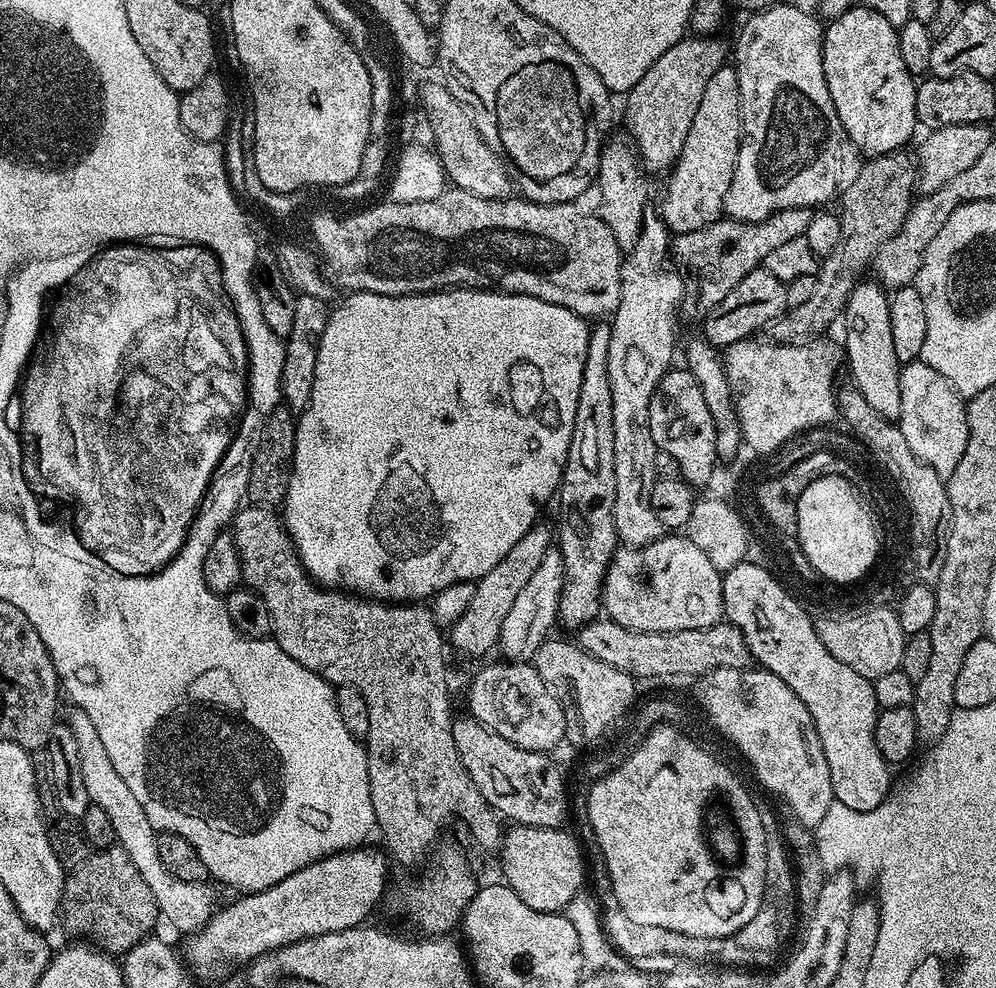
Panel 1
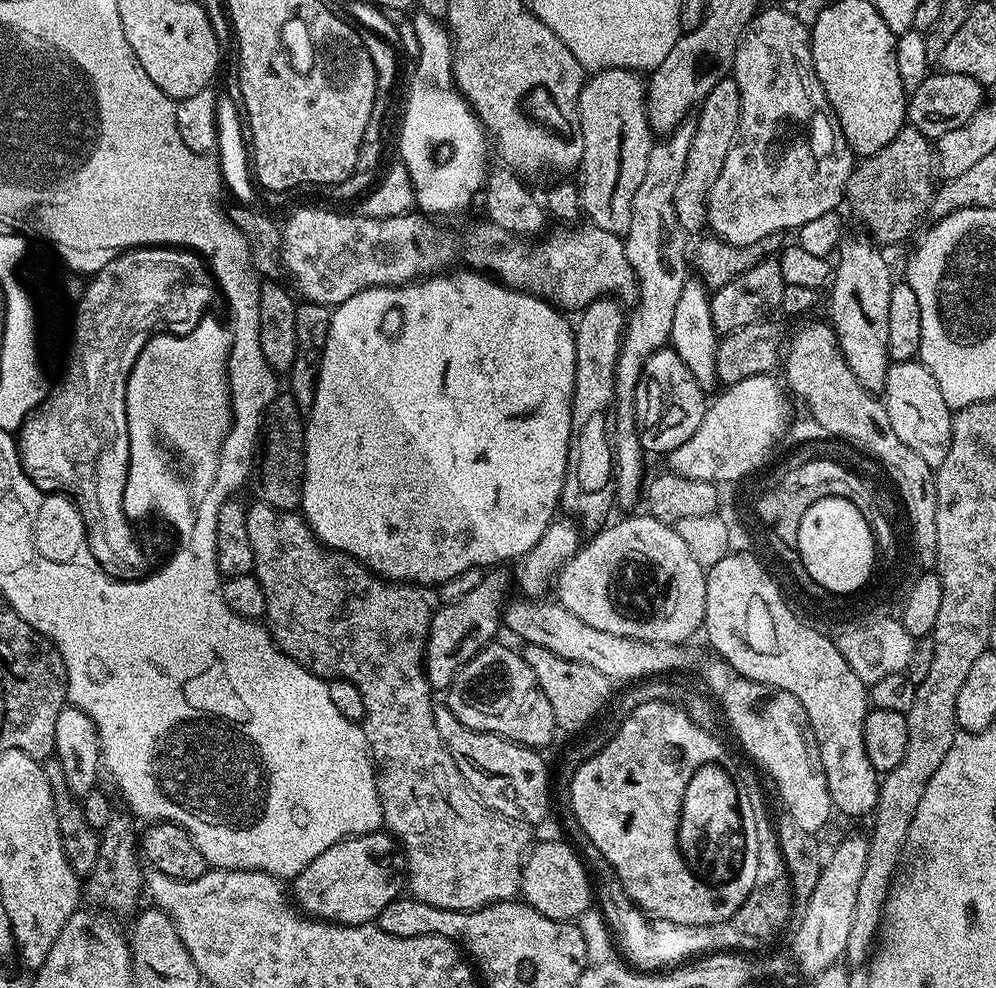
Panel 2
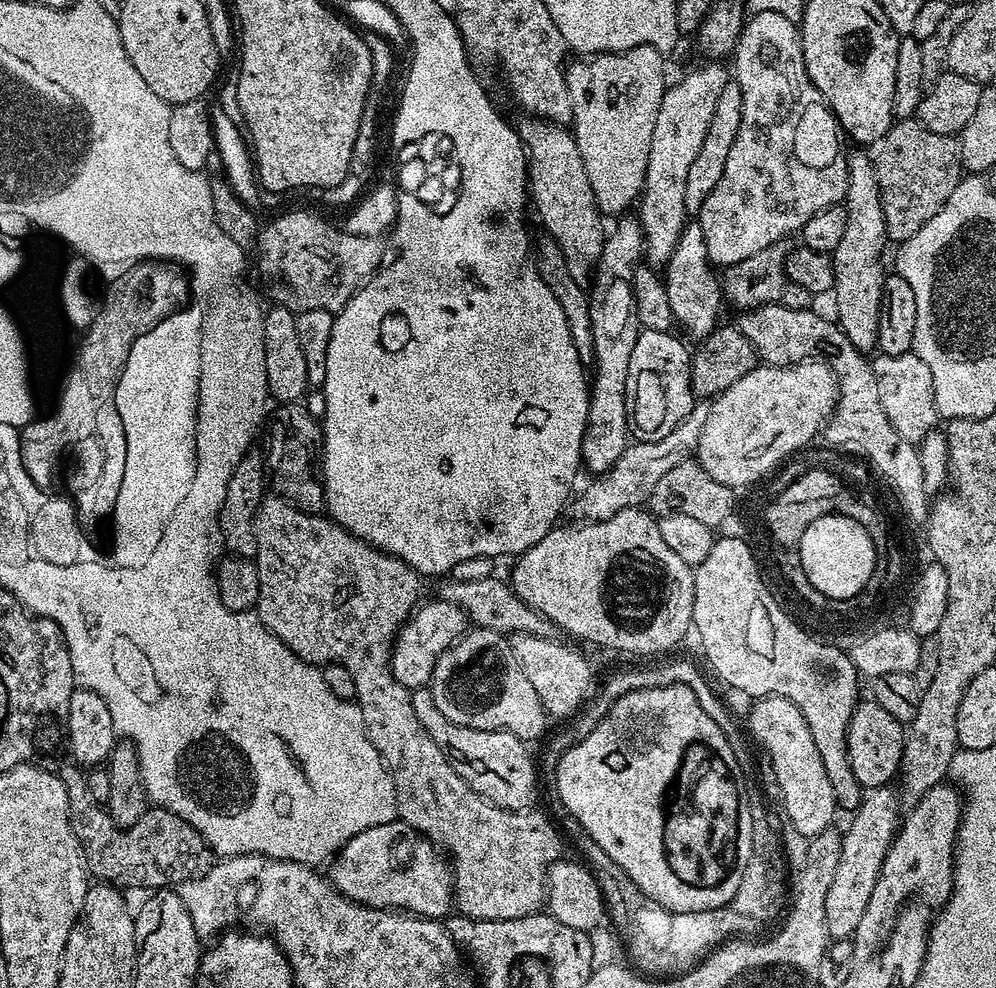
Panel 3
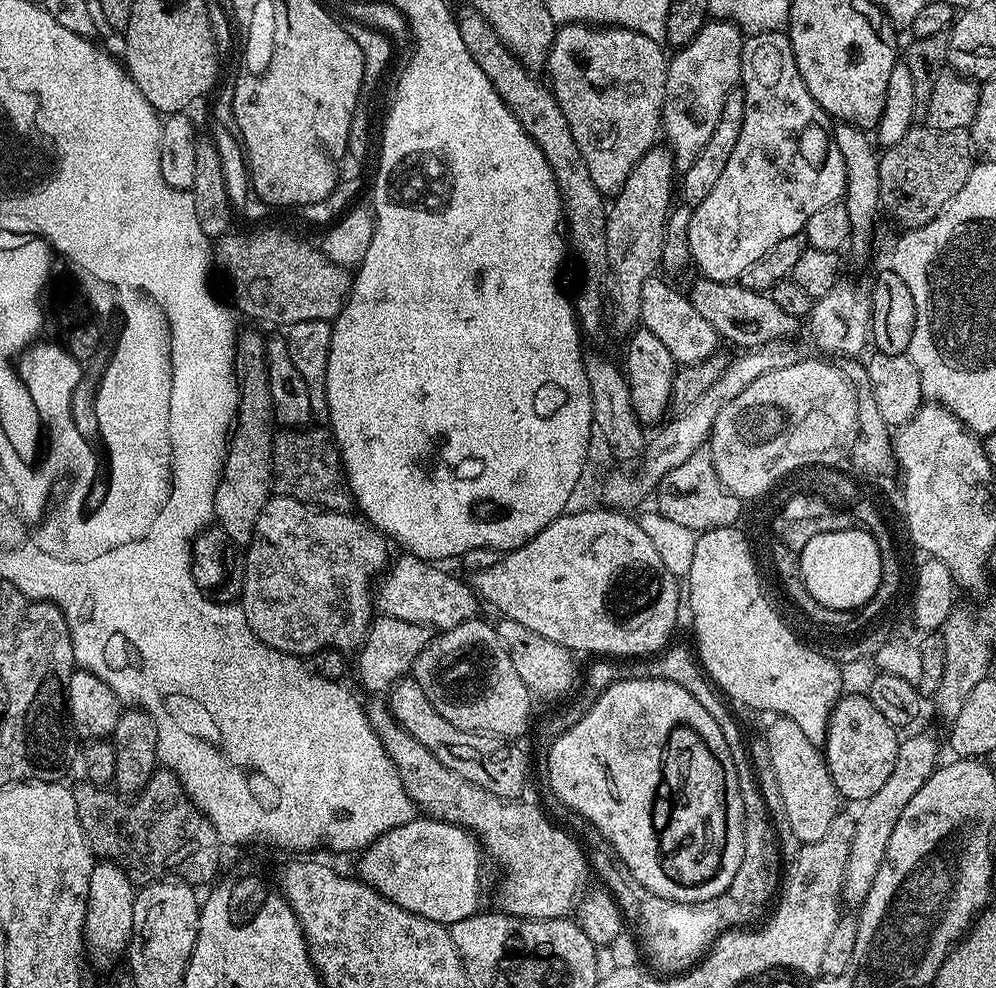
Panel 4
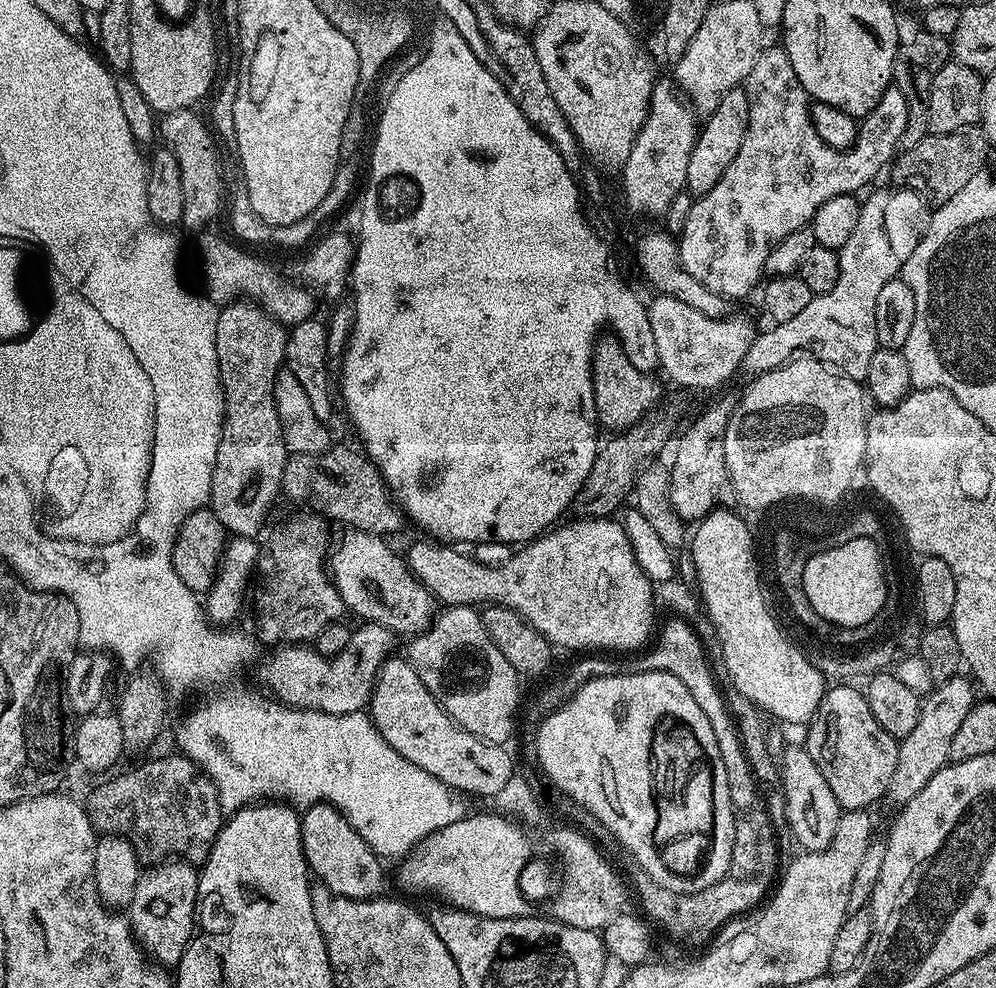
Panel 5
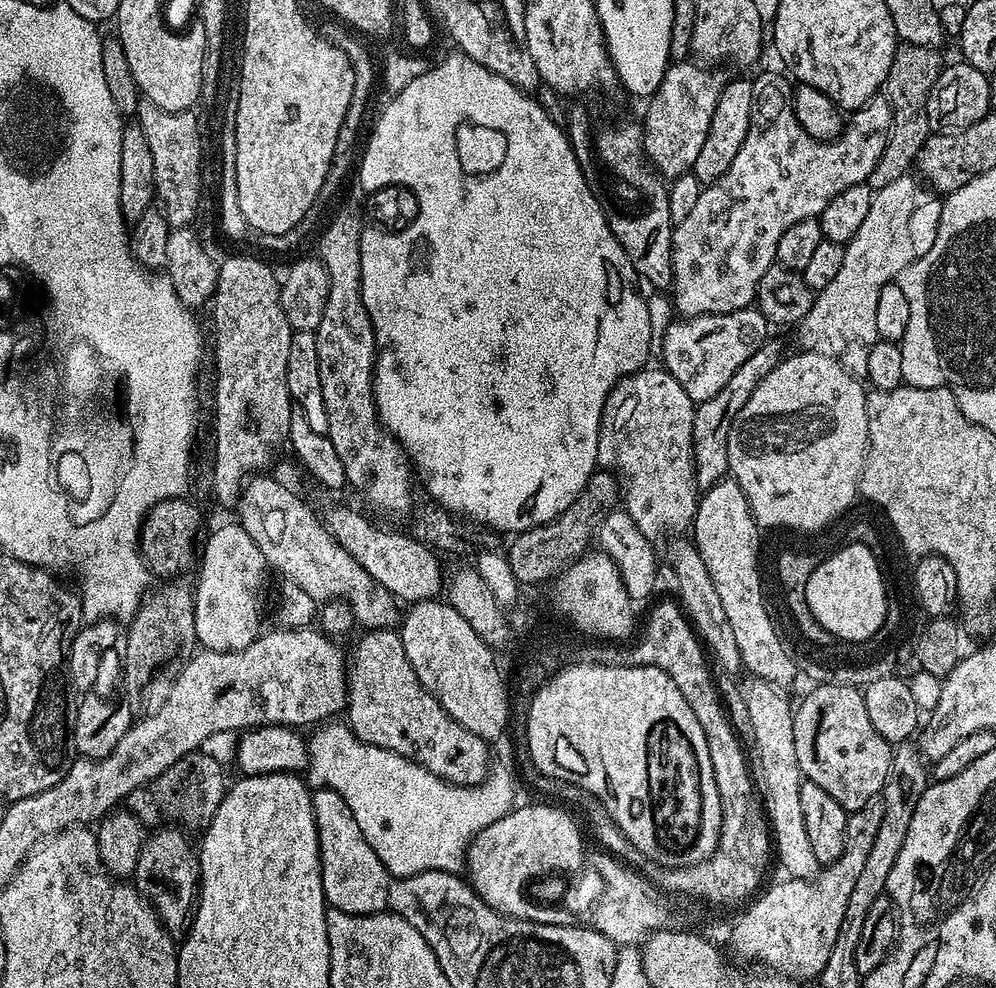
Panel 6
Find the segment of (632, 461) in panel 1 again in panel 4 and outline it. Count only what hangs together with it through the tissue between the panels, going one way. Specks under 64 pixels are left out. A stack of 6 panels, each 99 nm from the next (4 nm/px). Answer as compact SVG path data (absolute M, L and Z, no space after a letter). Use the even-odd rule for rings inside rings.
M709 19L708 23L685 48L679 49L668 61L666 94L662 113L662 136L672 153L677 173L694 166L694 158L702 154L702 146L710 142L714 126L718 126L722 105L740 84L742 50L745 33L730 20Z

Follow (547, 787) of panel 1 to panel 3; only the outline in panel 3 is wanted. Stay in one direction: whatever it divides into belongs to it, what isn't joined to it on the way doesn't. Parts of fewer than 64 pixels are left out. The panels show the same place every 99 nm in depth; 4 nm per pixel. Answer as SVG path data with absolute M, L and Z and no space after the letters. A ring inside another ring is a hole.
M428 686L415 689L412 692L412 705L414 706L414 714L418 714L418 722L422 722L426 734L430 734L430 738L434 738L434 742L438 742L438 746L448 755L449 760L456 767L458 775L477 794L500 808L508 808L511 812L522 812L531 809L535 805L532 803L536 800L538 764L534 756L532 760L531 754L528 753L529 745L525 741L518 739L509 732L487 732L470 726L462 726L458 722L450 722L450 718L446 718L446 714L442 714L442 710L438 710L438 706L434 706L432 690Z

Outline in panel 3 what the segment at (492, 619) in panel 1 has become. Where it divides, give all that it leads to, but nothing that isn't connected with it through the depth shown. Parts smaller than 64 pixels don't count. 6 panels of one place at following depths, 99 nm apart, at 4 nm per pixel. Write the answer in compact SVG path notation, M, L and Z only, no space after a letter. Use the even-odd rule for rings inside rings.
M433 598L429 604L421 603L392 644L392 677L409 690L431 685L432 671L438 658L469 628L469 618L458 606L439 598Z

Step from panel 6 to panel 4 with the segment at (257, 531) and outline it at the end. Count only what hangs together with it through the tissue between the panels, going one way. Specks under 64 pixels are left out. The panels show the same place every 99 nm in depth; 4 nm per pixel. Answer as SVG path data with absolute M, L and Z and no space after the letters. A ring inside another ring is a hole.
M400 554L397 560L395 557L378 584L379 611L385 616L402 618L402 622L427 624L432 630L453 628L467 620L477 619L478 596L471 583L464 581L463 584L440 568L443 567L433 566L417 556Z

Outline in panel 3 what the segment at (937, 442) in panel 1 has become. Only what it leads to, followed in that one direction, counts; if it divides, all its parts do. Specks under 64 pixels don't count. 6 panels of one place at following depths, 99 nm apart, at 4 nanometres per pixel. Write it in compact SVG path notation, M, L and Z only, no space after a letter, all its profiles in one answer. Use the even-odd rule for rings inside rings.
M915 352L897 356L877 355L877 359L871 361L873 374L877 376L878 393L882 402L882 409L886 412L890 425L904 440L919 442L926 439L937 427L938 417L936 415L936 403L934 402L934 378L930 378L930 370L922 358L918 358Z

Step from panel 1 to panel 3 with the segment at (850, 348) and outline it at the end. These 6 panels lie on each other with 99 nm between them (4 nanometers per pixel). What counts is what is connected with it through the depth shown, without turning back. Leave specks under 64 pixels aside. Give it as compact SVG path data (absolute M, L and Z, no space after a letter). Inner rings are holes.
M864 150L852 151L856 152L848 156L848 180L846 179L842 201L844 209L848 211L846 231L842 233L842 242L838 242L838 246L830 254L836 279L834 316L846 338L857 350L868 354L876 348L878 342L878 318L882 310L882 286L886 275L880 255L883 254L884 244L887 245L889 239L882 198L878 190L878 178L874 178L872 157Z

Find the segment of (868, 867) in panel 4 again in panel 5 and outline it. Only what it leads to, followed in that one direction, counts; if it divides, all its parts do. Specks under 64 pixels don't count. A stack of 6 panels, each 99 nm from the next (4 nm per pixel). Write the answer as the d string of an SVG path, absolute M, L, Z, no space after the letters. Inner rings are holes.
M957 674L945 684L938 684L923 697L920 705L920 717L914 725L914 730L906 734L906 738L899 741L898 766L894 766L894 778L890 778L886 796L893 800L896 806L903 806L938 770L942 770L949 763L950 742L954 742L954 734L958 734L958 726L970 714L973 704L977 703L978 692L971 679L963 680L963 675Z

